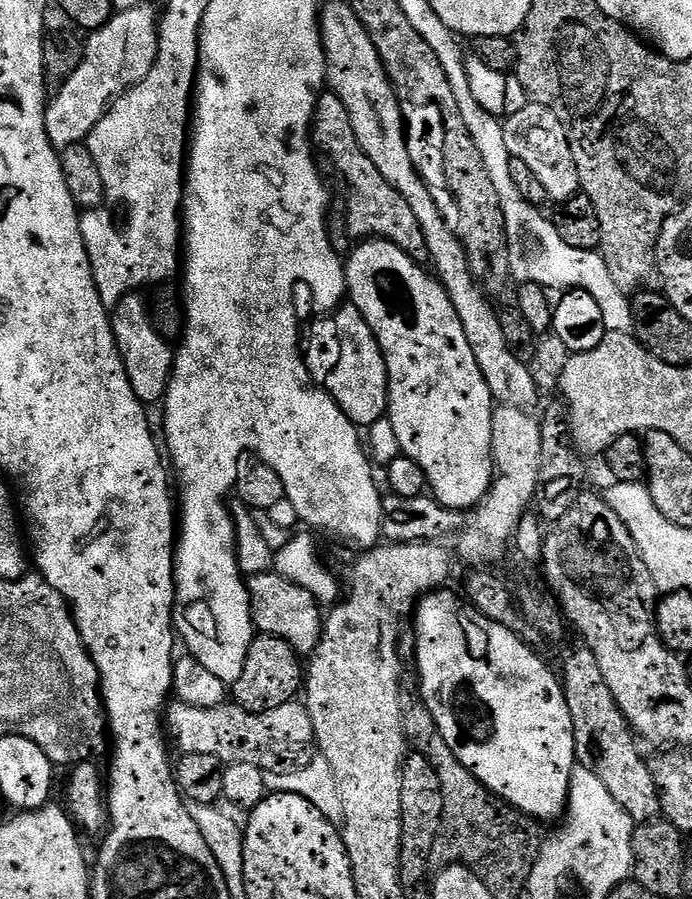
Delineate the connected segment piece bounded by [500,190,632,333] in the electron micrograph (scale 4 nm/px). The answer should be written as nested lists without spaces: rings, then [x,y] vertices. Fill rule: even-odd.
[[[504,190],[500,193],[500,201],[504,207],[504,217],[508,223],[509,237],[516,238],[516,236],[533,236],[536,239],[536,256],[520,256],[517,255],[514,260],[515,275],[524,277],[525,281],[533,284],[540,284],[542,287],[555,290],[571,290],[580,288],[583,292],[588,292],[598,302],[598,307],[602,309],[602,322],[605,329],[609,332],[632,332],[632,301],[622,290],[618,290],[614,286],[614,278],[610,278],[610,270],[606,270],[606,262],[599,251],[593,250],[587,252],[586,250],[574,250],[574,246],[566,246],[566,242],[562,242],[562,238],[558,238],[558,230],[553,226],[551,219],[547,215],[543,216],[543,211],[537,210],[533,205],[527,204],[524,199],[514,190]]]

